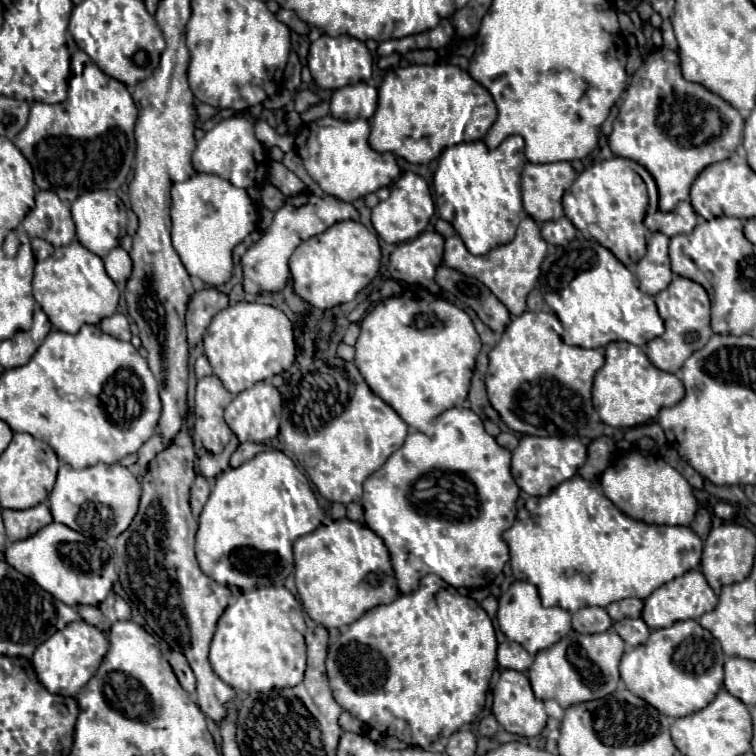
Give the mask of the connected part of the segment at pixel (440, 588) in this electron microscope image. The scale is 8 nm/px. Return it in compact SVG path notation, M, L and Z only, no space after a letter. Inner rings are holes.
M428 574L428 576L424 576L420 580L420 588L416 592L402 594L398 600L394 600L394 602L390 602L386 606L376 606L376 608L368 610L360 620L356 620L354 624L350 624L348 630L342 632L340 638L334 644L330 644L328 660L326 660L326 670L328 670L328 680L330 680L330 688L332 688L334 700L346 712L350 712L352 716L356 716L364 724L380 730L386 736L396 736L402 742L426 748L430 742L436 742L446 728L448 728L448 736L450 736L452 732L456 732L458 728L462 728L466 724L466 716L462 714L462 710L468 710L468 724L474 722L474 718L482 712L482 706L486 702L488 682L490 682L490 678L494 674L494 668L496 668L496 646L498 646L498 642L496 642L496 632L494 632L492 620L482 610L482 606L476 600L458 594L456 588L448 586L442 578L436 578L434 574Z

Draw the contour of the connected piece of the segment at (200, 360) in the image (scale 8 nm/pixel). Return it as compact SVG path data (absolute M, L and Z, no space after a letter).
M198 356L198 358L196 358L196 362L194 362L194 374L196 374L198 378L212 374L212 368L210 368L210 362L208 362L206 356Z

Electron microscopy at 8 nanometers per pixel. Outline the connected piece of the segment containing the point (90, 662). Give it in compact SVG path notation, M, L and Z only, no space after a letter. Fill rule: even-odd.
M76 620L76 622L70 622L64 630L58 630L56 634L52 634L44 644L40 644L34 652L32 664L40 682L50 694L74 698L94 676L106 650L108 650L108 638L104 636L104 632L100 632L92 624L86 624L84 620Z

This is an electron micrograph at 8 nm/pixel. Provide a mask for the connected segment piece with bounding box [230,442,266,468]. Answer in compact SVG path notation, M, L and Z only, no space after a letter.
M252 442L240 444L240 446L236 448L236 452L232 454L232 458L230 458L230 466L232 466L232 468L236 468L236 466L244 464L244 462L246 462L246 460L250 460L252 456L260 454L264 448L266 448L264 444L252 444Z

